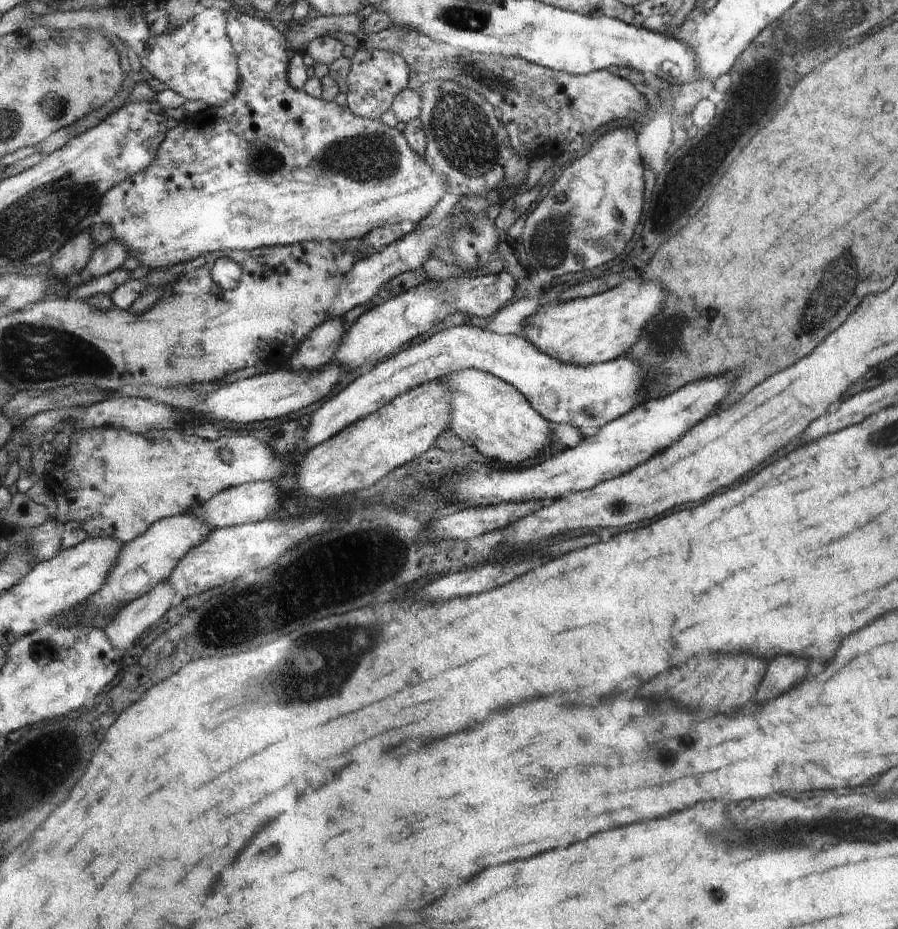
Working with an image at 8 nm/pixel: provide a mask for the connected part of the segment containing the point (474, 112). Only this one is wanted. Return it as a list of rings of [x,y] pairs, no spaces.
[[[442,78],[422,83],[417,92],[421,98],[419,118],[427,140],[423,158],[434,170],[447,176],[452,185],[452,194],[458,197],[480,195],[482,191],[504,190],[510,186],[518,186],[522,184],[522,180],[526,180],[531,160],[514,152],[509,141],[509,131],[494,116],[496,109],[490,106],[487,98],[467,86],[460,86],[460,83],[454,84]]]

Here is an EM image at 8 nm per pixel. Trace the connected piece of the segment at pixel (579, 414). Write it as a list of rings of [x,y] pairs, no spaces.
[[[460,325],[442,330],[439,333],[430,336],[420,344],[410,345],[407,349],[402,349],[396,355],[392,355],[388,360],[376,364],[376,367],[366,374],[358,377],[350,383],[344,390],[336,396],[331,396],[330,400],[322,403],[312,415],[310,425],[305,429],[305,443],[310,447],[316,447],[317,444],[324,443],[325,440],[332,439],[346,427],[350,427],[357,420],[365,419],[373,412],[380,410],[385,404],[392,403],[398,395],[404,395],[405,392],[412,391],[413,388],[420,387],[421,384],[436,381],[446,374],[457,373],[458,371],[476,369],[485,373],[493,374],[508,384],[514,385],[530,401],[535,409],[546,420],[552,422],[562,422],[562,424],[571,424],[574,428],[590,426],[590,428],[600,428],[613,420],[619,419],[633,410],[634,407],[640,407],[646,404],[647,392],[651,381],[657,376],[648,366],[643,367],[639,360],[631,359],[630,356],[622,355],[617,359],[606,361],[597,365],[576,366],[556,360],[548,356],[537,345],[532,344],[525,337],[520,335],[499,335],[488,329],[478,326]]]

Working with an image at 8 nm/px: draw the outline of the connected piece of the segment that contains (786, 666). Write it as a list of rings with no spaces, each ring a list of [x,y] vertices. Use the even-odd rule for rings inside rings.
[[[780,656],[767,664],[765,678],[756,689],[756,702],[764,704],[778,698],[784,692],[790,692],[800,684],[800,680],[808,672],[808,660],[804,658],[788,658]]]

